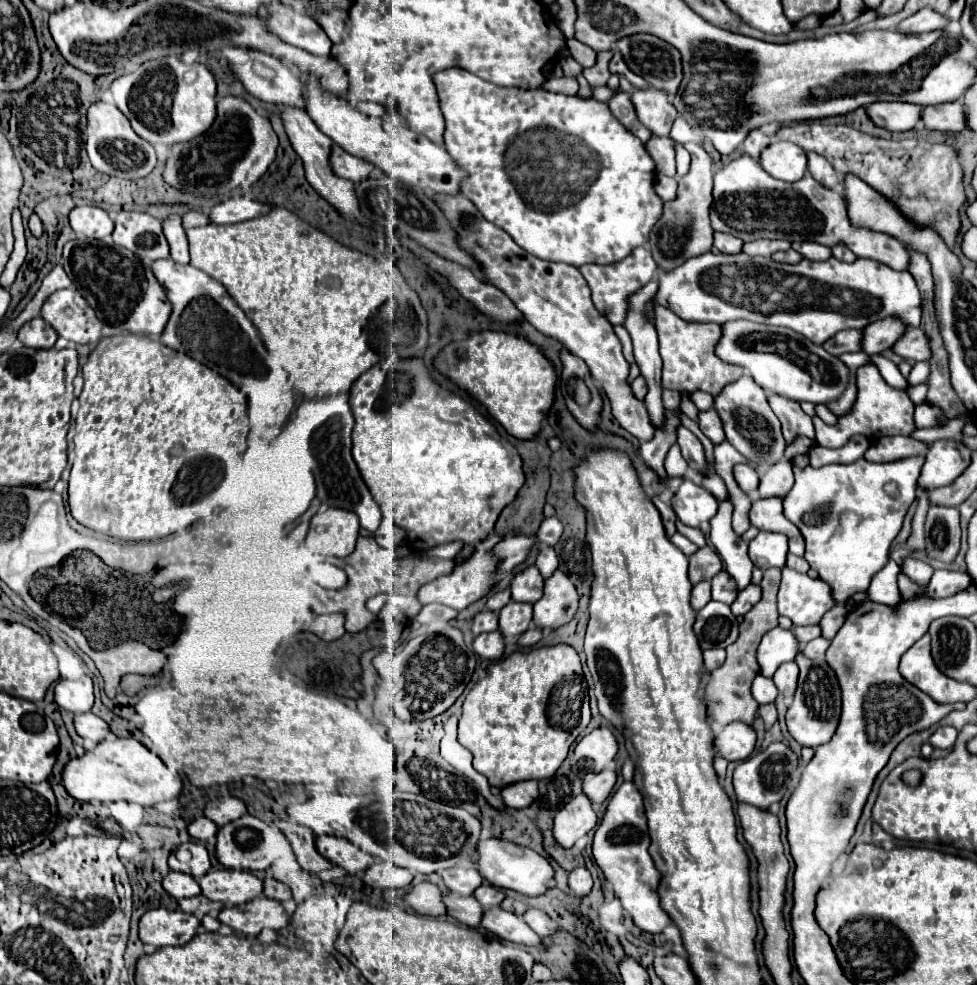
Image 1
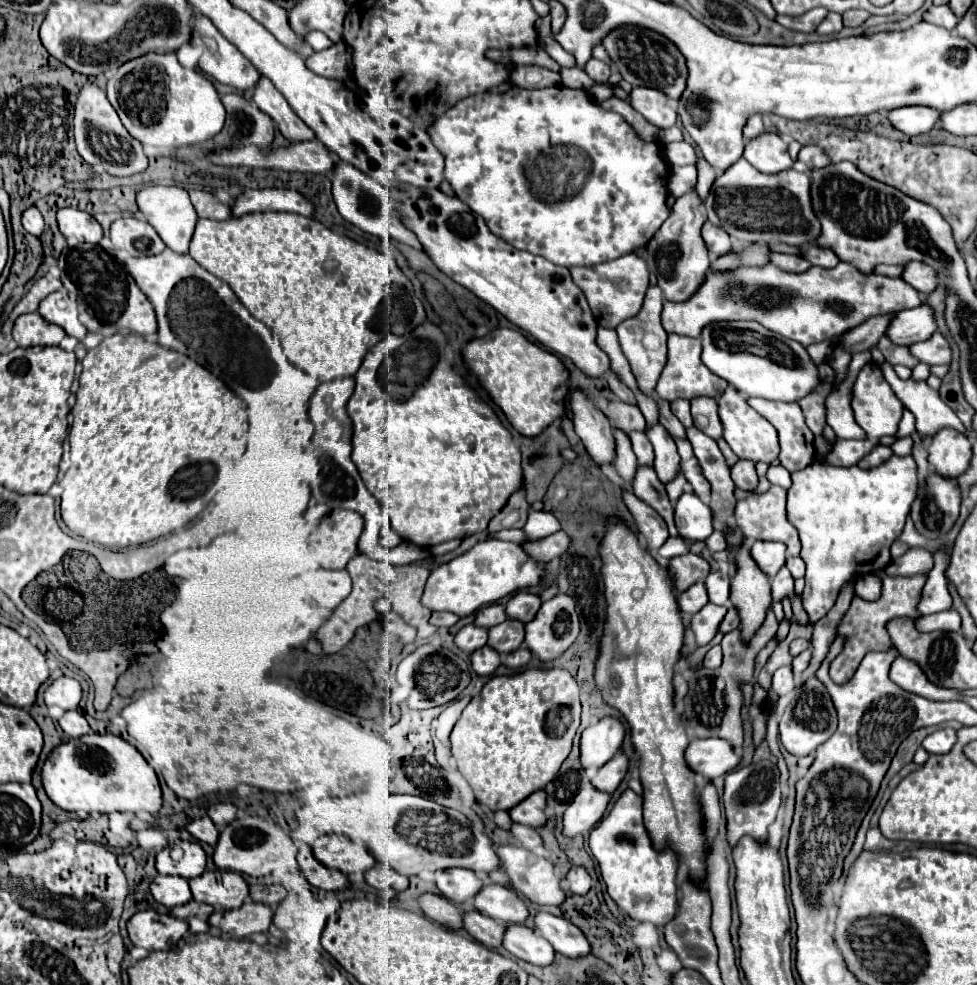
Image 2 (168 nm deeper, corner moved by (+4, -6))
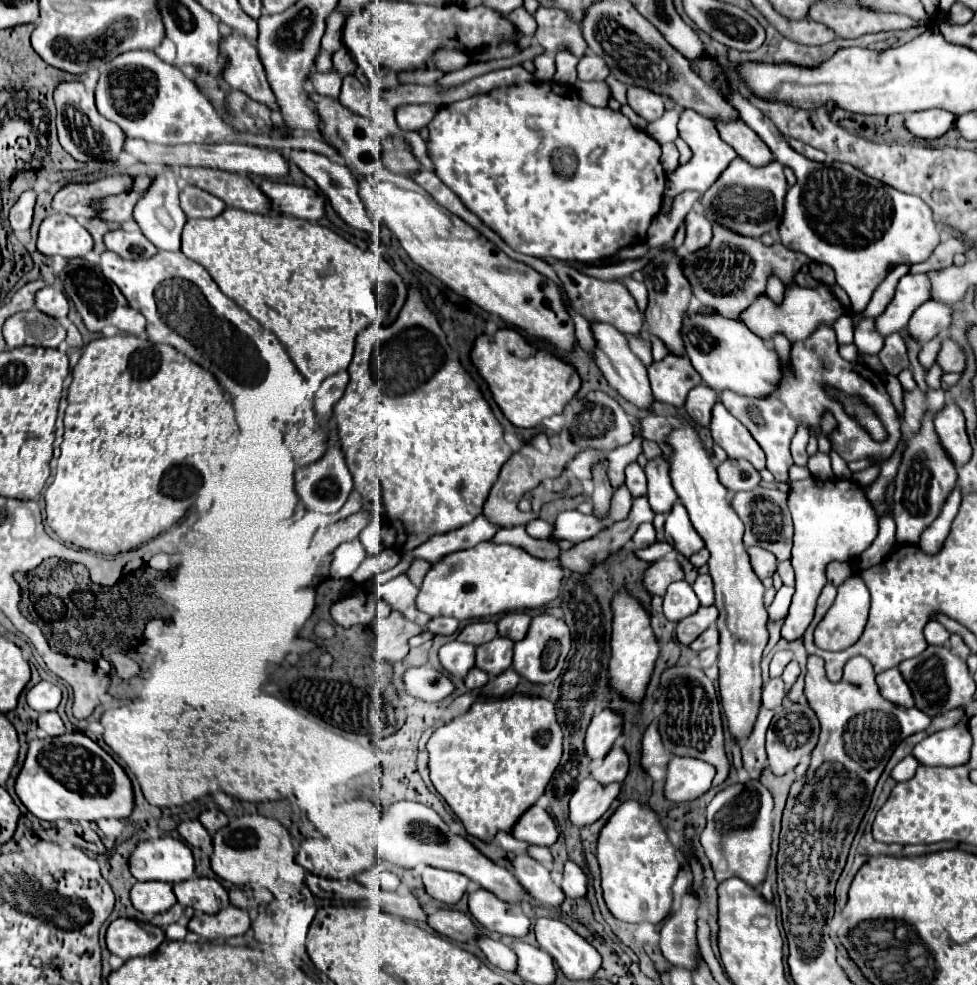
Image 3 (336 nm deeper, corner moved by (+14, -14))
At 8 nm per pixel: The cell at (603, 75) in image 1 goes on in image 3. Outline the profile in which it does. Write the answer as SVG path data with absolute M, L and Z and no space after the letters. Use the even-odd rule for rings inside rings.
M584 56L578 62L578 78L580 80L606 80L610 70L600 56Z

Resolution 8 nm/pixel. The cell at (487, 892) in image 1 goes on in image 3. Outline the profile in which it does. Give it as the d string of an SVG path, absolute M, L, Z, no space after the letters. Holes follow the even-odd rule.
M476 890L468 898L472 916L488 930L500 932L504 936L522 938L530 930L530 918L524 914L520 904L508 904L496 898L488 890Z

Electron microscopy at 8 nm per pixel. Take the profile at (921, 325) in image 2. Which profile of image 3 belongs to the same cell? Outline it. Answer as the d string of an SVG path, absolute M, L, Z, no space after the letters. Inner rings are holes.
M930 300L914 312L910 324L904 330L916 340L926 342L938 336L942 330L948 330L950 322L952 322L952 306Z

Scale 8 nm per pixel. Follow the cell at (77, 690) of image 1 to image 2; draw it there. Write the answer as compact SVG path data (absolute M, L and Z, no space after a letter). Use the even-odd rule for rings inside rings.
M62 676L54 680L48 690L44 692L44 700L48 708L60 708L60 710L78 710L82 700L82 686L78 680Z

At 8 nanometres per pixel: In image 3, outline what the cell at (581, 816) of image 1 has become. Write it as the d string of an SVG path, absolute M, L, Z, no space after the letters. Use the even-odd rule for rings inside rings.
M586 778L576 784L569 801L569 819L576 826L596 822L620 794L622 784L598 784Z

